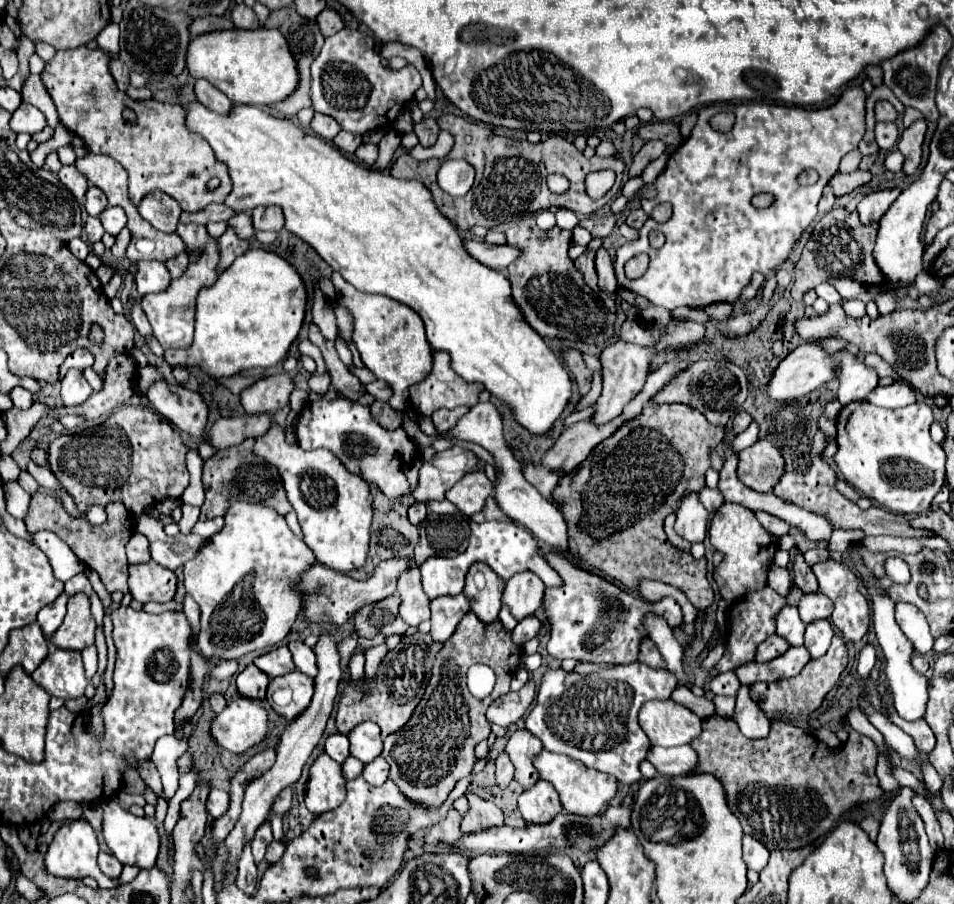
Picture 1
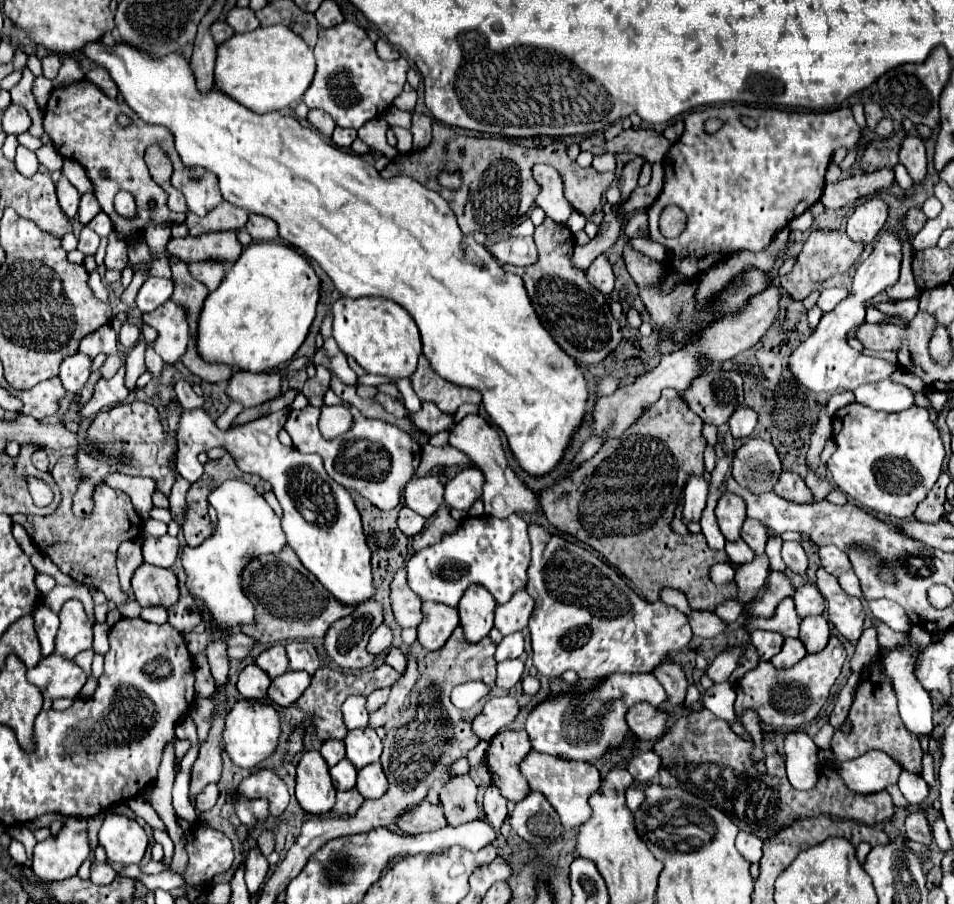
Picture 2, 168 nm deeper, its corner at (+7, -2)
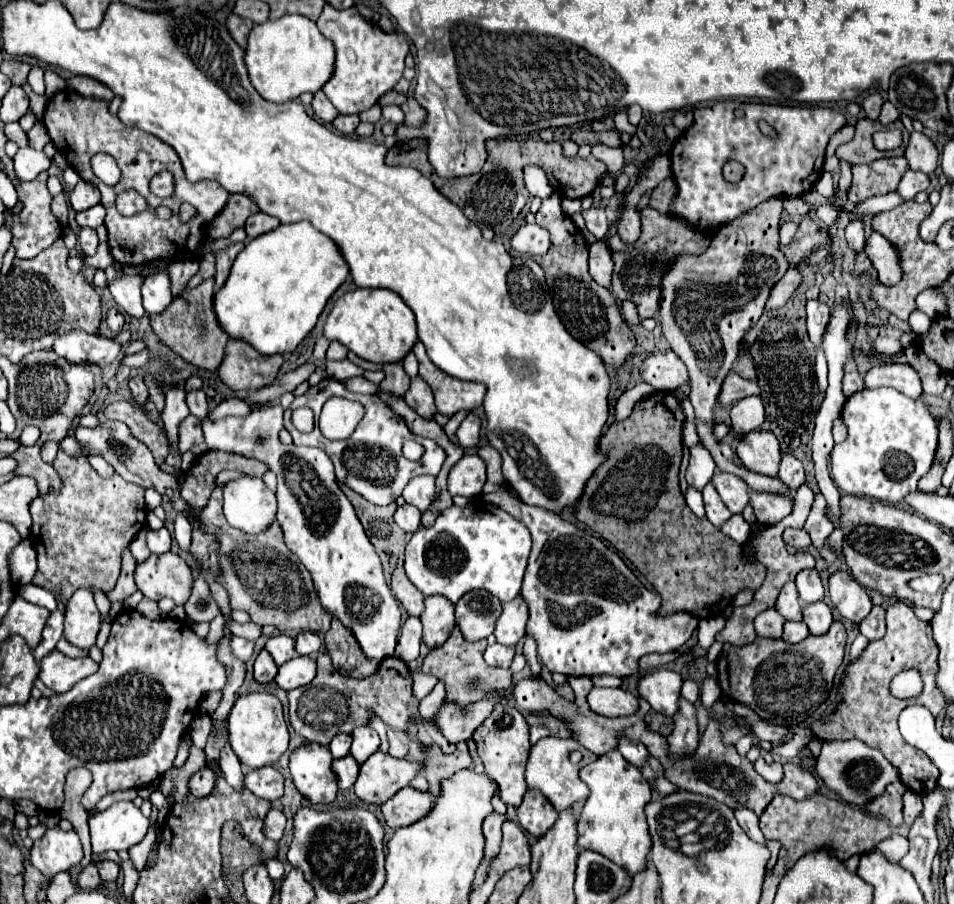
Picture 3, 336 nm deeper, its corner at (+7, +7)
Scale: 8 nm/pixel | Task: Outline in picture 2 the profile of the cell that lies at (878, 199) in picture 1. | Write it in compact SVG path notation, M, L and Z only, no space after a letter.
M873 197L855 207L853 215L847 219L847 235L853 241L861 241L867 245L875 239L879 229L885 225L887 215L889 215L887 203L883 199Z

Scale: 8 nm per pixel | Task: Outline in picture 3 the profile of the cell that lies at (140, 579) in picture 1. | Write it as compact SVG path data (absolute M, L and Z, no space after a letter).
M167 552L167 554L161 554L161 556L155 556L151 554L145 562L137 564L137 570L135 570L135 584L137 588L141 590L141 594L149 600L161 600L161 598L171 598L177 606L183 606L189 596L191 596L191 586L193 586L193 574L191 574L191 568L187 566L187 562L173 554L173 552Z

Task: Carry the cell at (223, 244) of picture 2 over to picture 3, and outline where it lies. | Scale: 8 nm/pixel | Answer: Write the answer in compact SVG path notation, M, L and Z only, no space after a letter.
M233 244L233 246L229 246L227 250L223 250L223 252L219 252L219 254L215 254L217 256L217 274L215 274L215 290L219 290L223 284L225 284L225 280L227 280L227 276L229 276L229 270L231 270L231 264L233 264L233 260L237 258L237 254L243 250L243 246L245 244Z

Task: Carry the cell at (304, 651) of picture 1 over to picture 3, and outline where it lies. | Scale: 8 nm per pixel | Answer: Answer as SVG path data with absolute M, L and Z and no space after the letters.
M299 632L295 638L295 652L299 656L317 656L321 652L321 636L315 632Z

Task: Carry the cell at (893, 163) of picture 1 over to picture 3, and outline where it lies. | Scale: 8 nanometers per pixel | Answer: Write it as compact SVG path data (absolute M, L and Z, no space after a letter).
M907 170L897 186L897 194L903 198L903 200L913 200L919 192L927 190L929 188L929 176L923 176L919 172L913 172L913 170Z

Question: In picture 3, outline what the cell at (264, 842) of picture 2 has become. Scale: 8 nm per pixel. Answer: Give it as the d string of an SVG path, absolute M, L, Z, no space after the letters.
M271 808L265 818L265 824L263 824L263 834L269 840L277 842L283 836L283 830L285 830L285 814L277 808Z

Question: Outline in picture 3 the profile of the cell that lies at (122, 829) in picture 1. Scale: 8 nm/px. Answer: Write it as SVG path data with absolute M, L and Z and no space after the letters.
M117 802L89 818L93 854L129 850L139 844L149 828L149 818L133 802Z

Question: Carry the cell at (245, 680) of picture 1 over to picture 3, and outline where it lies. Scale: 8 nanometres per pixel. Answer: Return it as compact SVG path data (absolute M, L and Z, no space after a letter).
M261 650L259 652L259 656L255 658L255 666L253 668L255 668L253 676L261 684L271 682L275 678L275 674L277 674L277 664L271 660L271 654L267 650Z

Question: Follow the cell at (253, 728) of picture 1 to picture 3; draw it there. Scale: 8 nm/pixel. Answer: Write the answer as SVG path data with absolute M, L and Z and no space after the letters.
M253 692L239 696L229 712L229 742L241 764L247 768L263 768L275 764L289 746L289 730L283 718L281 702L267 692Z

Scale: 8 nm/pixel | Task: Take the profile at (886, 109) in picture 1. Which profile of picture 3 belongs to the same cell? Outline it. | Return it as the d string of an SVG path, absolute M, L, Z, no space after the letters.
M871 94L863 100L863 110L865 110L865 116L871 118L871 120L877 120L879 118L879 112L881 112L881 106L883 106L883 98L879 94Z

